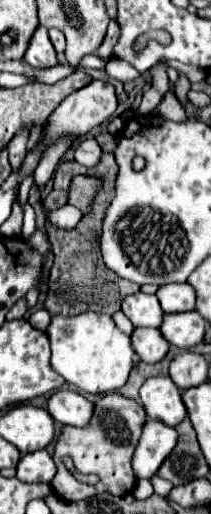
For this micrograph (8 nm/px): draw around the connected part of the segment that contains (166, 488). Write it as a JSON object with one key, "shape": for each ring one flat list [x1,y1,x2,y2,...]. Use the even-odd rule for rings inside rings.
{"shape":[[151,476,151,484,153,484,153,492,159,496,167,496,167,492,171,492,171,488,173,488,171,482,167,482,159,476]]}

